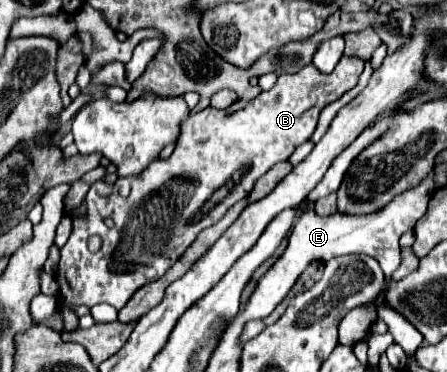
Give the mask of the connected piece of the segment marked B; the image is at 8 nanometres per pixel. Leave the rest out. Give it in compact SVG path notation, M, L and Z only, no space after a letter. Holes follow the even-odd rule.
M343 55L329 75L317 71L313 63L297 73L281 75L273 89L261 91L251 101L237 101L223 111L207 107L201 113L187 117L187 125L183 125L185 131L177 139L173 155L167 161L157 159L151 163L151 167L147 167L139 179L117 179L115 185L101 181L93 183L87 193L87 219L73 221L71 237L61 249L61 261L55 273L61 297L59 305L63 305L59 307L59 315L63 317L63 331L75 331L79 327L79 317L75 315L73 307L109 303L115 309L121 309L139 287L153 281L155 277L159 279L171 267L171 263L175 263L175 259L179 259L179 255L183 255L183 251L195 241L201 229L217 223L233 203L251 191L263 173L267 173L279 161L289 161L293 151L311 139L321 109L339 99L345 91L353 89L363 67L365 61L361 57ZM89 235L99 235L103 239L103 245L97 253L87 249Z

